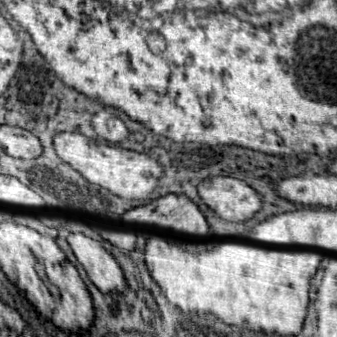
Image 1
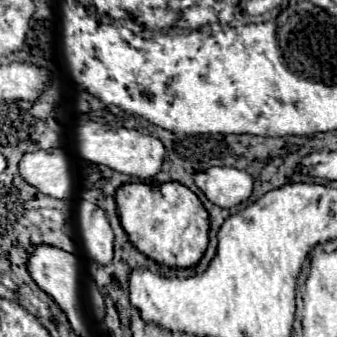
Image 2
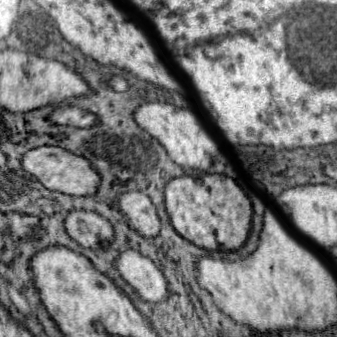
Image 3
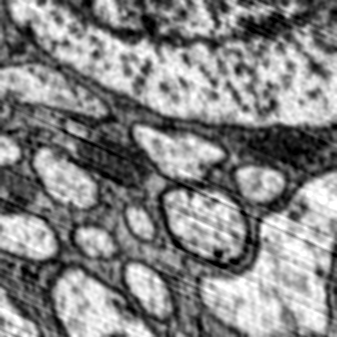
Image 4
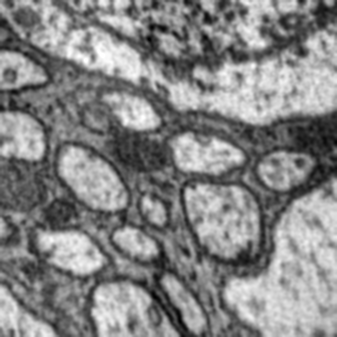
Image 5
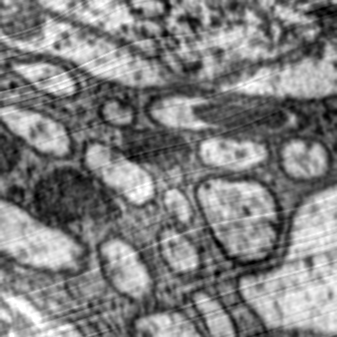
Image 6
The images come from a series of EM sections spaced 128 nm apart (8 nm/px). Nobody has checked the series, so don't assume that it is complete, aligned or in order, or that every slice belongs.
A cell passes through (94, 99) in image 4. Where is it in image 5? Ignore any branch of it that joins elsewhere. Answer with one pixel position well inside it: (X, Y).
(136, 114)

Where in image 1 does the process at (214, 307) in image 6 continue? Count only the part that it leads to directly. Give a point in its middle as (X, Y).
(106, 275)

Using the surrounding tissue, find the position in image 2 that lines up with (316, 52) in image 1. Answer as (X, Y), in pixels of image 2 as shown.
(297, 34)

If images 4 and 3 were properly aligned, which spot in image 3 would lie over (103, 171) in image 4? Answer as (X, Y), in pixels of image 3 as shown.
(125, 157)

